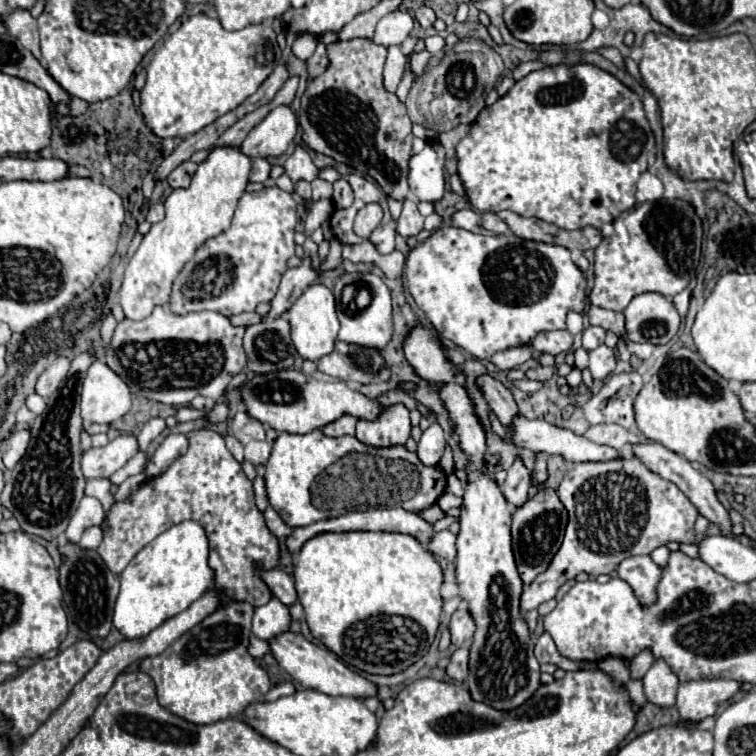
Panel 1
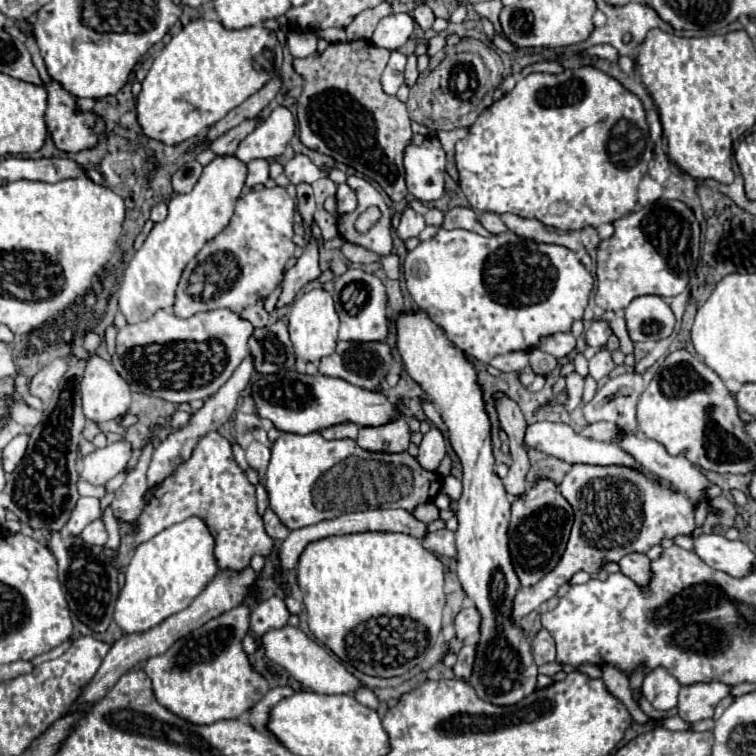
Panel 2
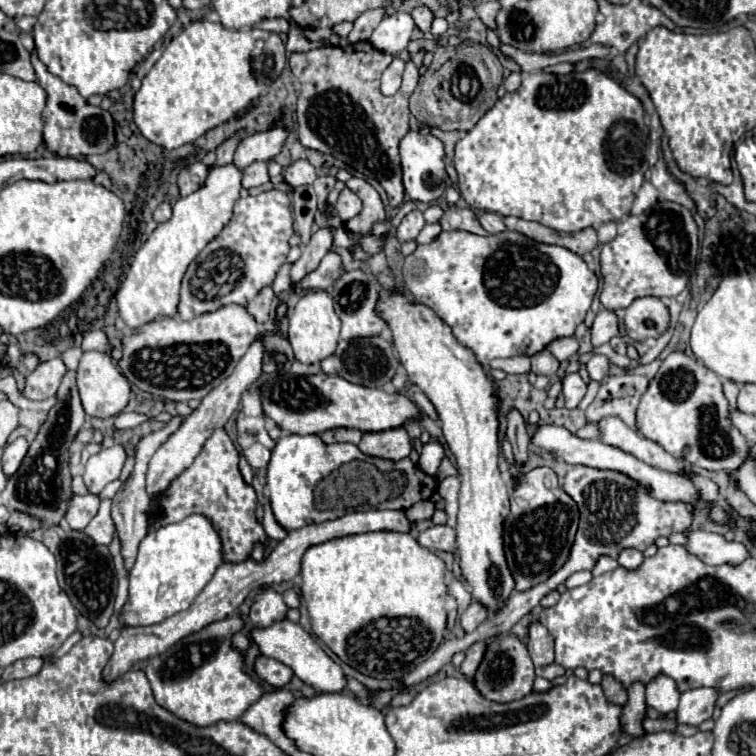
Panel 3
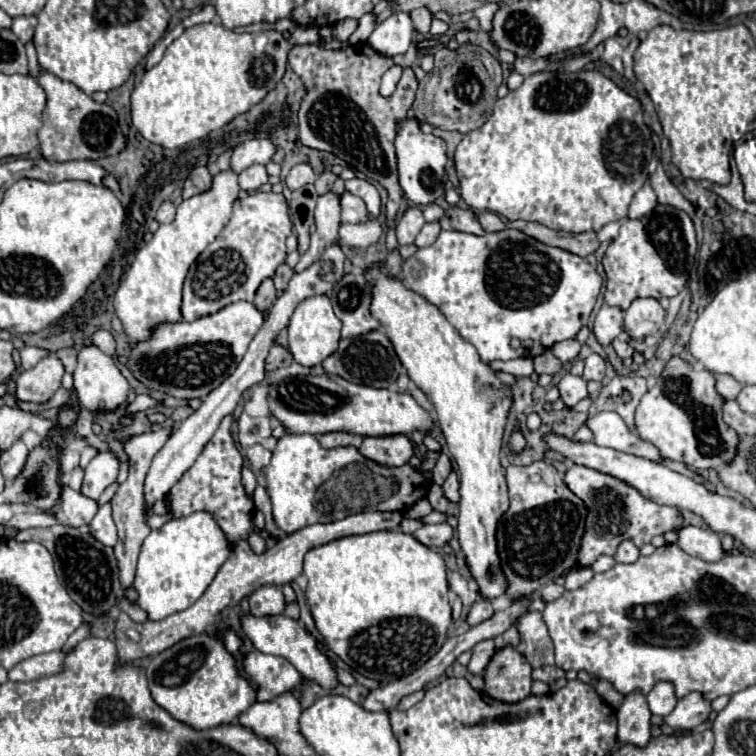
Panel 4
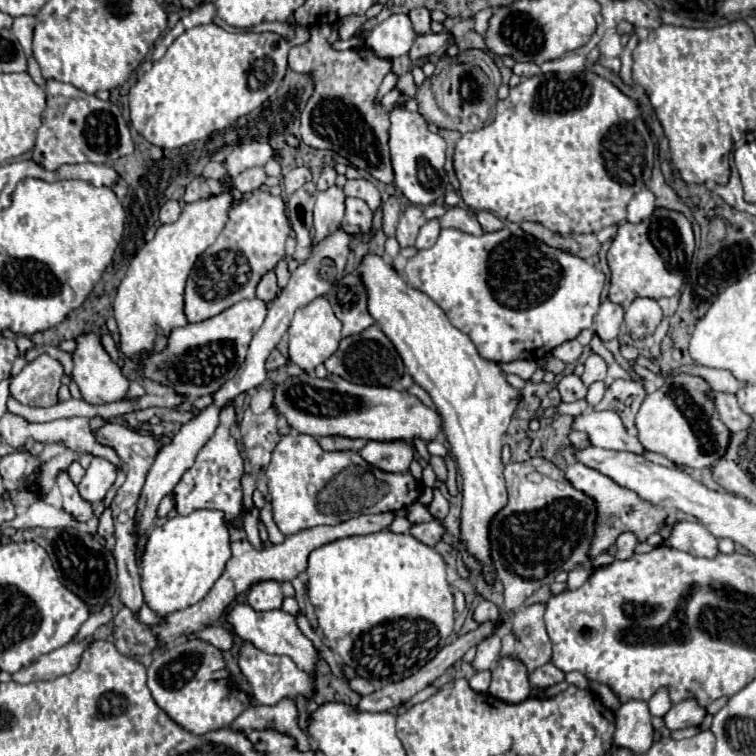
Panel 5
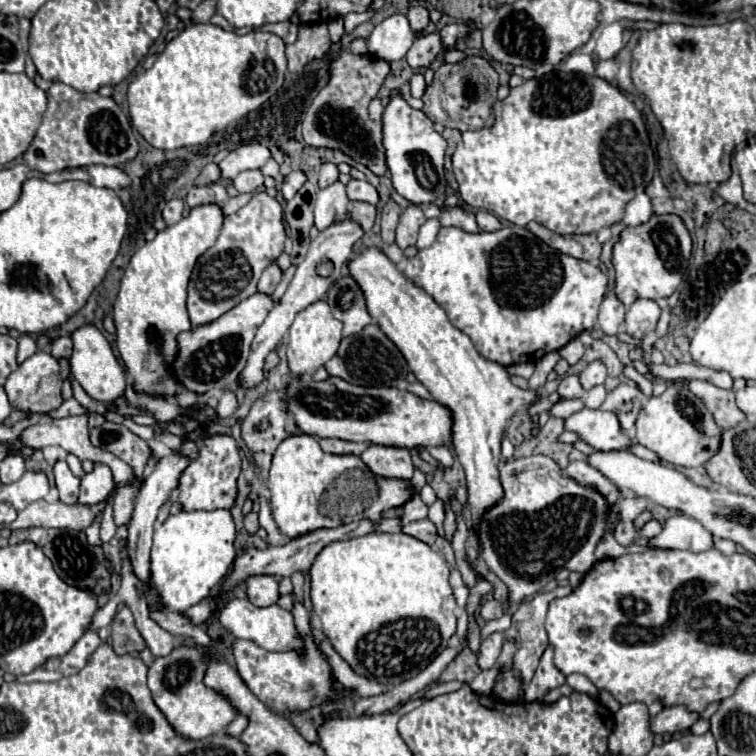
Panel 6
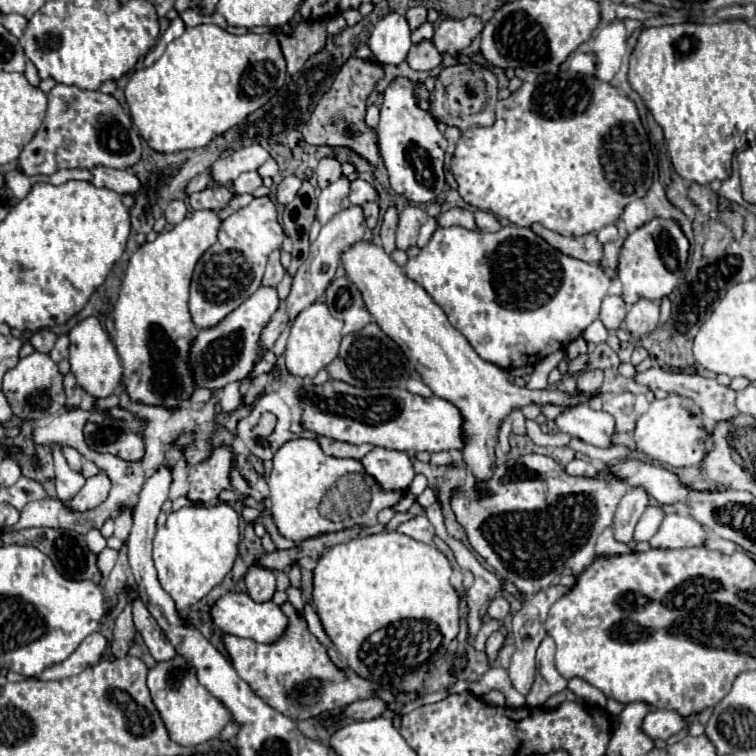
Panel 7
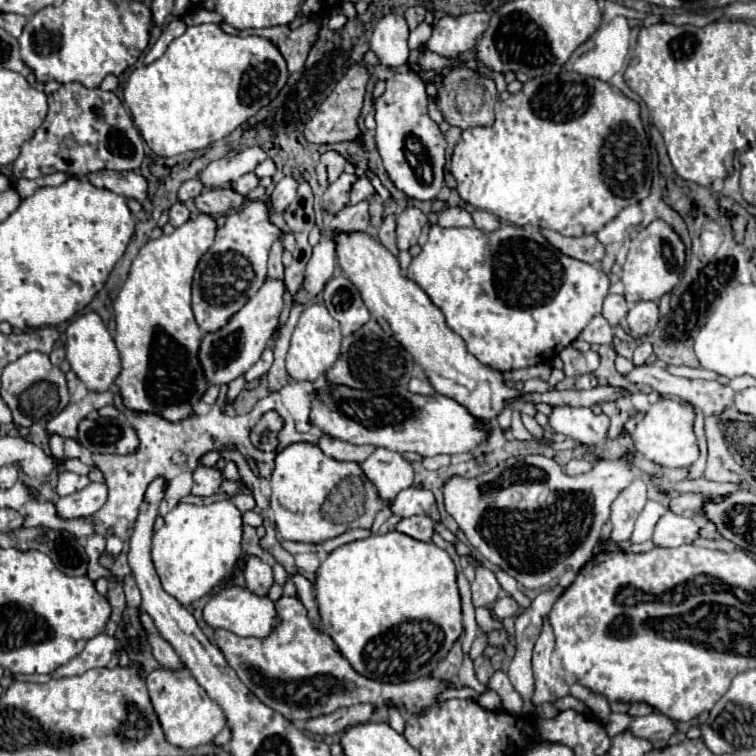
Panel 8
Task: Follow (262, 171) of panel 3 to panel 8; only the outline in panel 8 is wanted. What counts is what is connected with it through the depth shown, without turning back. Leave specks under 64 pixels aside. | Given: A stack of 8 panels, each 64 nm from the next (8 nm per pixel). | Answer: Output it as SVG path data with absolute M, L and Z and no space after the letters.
M244 174L242 178L238 178L236 182L234 182L234 190L238 192L238 194L242 194L242 196L246 196L252 188L256 188L258 186L258 178L254 176L254 174Z

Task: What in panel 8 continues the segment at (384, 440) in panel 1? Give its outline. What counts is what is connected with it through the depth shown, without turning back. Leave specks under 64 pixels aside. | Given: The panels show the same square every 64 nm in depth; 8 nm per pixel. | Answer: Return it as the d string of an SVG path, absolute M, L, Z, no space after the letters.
M376 448L376 452L362 462L366 478L374 484L378 498L392 502L402 488L412 486L414 472L412 464L404 460L398 452Z

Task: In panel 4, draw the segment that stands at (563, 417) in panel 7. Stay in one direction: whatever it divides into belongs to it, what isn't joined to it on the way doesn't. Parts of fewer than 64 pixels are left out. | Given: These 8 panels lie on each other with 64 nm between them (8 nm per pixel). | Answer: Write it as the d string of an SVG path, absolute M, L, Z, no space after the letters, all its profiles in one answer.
M600 412L600 414L588 416L584 426L588 426L592 430L594 442L598 446L608 446L608 448L614 448L620 452L628 452L634 456L654 460L654 462L660 462L660 458L662 458L660 452L652 444L648 444L648 442L640 440L636 434L632 434L616 412Z

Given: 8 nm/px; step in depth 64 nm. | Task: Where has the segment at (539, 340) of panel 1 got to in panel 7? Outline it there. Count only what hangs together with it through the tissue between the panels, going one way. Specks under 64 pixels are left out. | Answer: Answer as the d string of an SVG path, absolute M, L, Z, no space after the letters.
M576 338L574 342L570 342L570 344L568 344L568 348L566 348L564 352L566 352L570 358L574 358L574 356L578 356L578 354L588 352L586 348L588 348L588 346L586 346L586 340L584 340L584 338Z

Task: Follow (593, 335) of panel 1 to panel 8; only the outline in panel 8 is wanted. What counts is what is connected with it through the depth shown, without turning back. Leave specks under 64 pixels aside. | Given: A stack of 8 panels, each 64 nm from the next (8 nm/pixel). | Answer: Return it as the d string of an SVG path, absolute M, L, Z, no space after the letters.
M608 294L604 300L604 308L602 308L602 316L612 324L620 324L628 314L628 304L624 300L622 294Z

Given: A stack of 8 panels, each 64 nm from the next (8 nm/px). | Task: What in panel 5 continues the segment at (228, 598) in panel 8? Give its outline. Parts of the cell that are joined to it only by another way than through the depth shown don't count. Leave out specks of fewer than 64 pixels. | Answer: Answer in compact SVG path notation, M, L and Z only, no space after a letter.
M236 604L230 608L226 622L232 626L232 630L246 642L252 642L256 648L260 648L266 654L286 654L290 656L298 668L314 672L316 666L316 648L314 644L300 632L300 628L296 626L296 620L292 614L284 612L284 610L268 610L268 612L256 612L252 610L252 606L248 604Z

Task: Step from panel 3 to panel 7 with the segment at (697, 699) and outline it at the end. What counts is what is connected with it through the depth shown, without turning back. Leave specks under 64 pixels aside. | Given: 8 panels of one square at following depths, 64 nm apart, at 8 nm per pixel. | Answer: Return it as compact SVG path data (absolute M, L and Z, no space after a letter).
M674 710L650 712L642 722L644 734L648 734L652 740L656 740L656 738L668 740L672 734L680 732L684 726L686 726L684 718L678 716Z

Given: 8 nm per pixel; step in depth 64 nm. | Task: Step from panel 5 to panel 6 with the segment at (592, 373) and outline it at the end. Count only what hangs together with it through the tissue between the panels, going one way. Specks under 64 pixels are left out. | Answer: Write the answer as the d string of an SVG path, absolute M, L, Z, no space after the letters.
M594 362L594 364L588 366L588 368L600 368L600 372L598 372L598 374L580 374L580 382L582 382L584 390L590 390L592 386L602 384L604 378L606 378L606 368L604 368L602 362Z

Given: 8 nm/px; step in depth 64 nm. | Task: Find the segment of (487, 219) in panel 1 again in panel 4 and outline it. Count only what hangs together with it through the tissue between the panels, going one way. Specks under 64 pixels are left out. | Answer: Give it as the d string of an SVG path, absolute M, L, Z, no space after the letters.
M478 212L478 220L486 232L498 232L498 230L506 228L502 218L496 216L494 212Z

